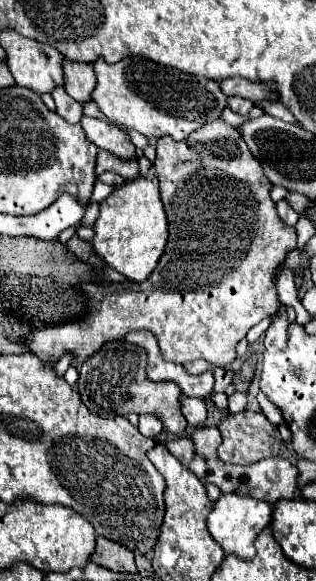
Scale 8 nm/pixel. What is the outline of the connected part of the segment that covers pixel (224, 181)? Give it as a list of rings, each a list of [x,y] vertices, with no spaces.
[[[221,119],[205,123],[189,139],[175,141],[161,137],[157,141],[157,157],[153,163],[159,179],[159,191],[165,205],[169,223],[169,237],[165,251],[155,271],[143,283],[83,283],[81,289],[89,295],[89,315],[75,323],[61,323],[57,327],[33,329],[21,337],[21,343],[29,353],[37,355],[43,367],[53,367],[65,353],[69,353],[71,367],[79,367],[93,351],[109,341],[123,339],[129,331],[145,329],[157,337],[159,349],[165,361],[189,363],[195,359],[207,359],[213,365],[229,367],[235,361],[235,345],[267,315],[277,313],[281,307],[275,275],[283,265],[287,253],[295,249],[295,227],[285,227],[277,219],[275,201],[271,199],[269,179],[261,171],[261,163],[253,159],[253,153],[241,139],[241,131]]]

